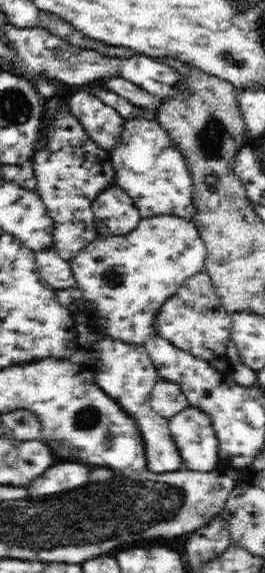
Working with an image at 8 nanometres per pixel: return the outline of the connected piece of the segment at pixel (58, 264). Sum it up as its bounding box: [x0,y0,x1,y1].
[34,248,77,289]

